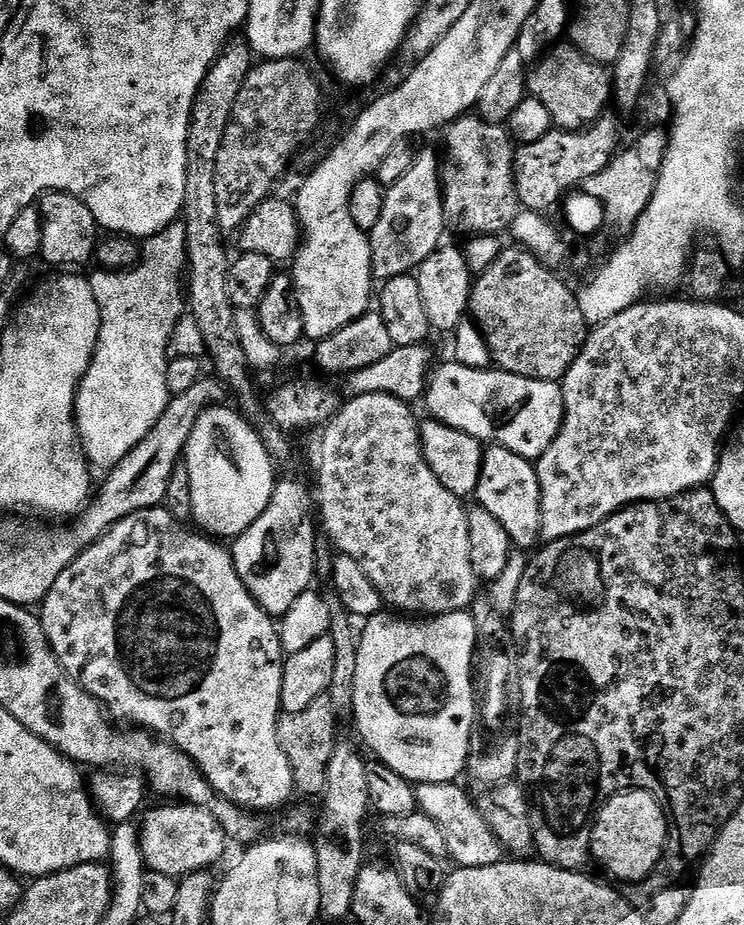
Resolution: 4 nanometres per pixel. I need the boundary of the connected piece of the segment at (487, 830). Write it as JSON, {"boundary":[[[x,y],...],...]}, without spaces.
{"boundary":[[[430,782],[429,784],[415,785],[416,807],[425,812],[430,818],[434,818],[437,829],[448,835],[452,843],[452,852],[461,856],[461,861],[466,862],[467,867],[490,866],[498,864],[505,859],[506,851],[500,840],[495,836],[488,824],[488,817],[482,811],[472,805],[472,800],[460,789],[456,782]]]}

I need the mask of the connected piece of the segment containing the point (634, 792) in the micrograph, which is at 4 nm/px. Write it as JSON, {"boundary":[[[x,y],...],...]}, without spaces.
{"boundary":[[[630,788],[616,793],[597,811],[589,836],[592,855],[620,882],[639,882],[655,869],[661,860],[670,822],[659,797],[649,789]]]}

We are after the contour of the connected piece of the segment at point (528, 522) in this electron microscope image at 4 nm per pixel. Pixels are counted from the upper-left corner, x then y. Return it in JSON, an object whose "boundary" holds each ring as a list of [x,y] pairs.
{"boundary":[[[500,444],[485,447],[484,465],[474,493],[474,500],[479,507],[490,510],[490,514],[494,514],[498,522],[502,522],[506,534],[510,534],[512,543],[517,549],[532,547],[535,549],[541,543],[543,533],[542,494],[533,461],[514,454]]]}

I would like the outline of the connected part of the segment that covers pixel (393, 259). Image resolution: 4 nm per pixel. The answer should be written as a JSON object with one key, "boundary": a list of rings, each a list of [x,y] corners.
{"boundary":[[[417,155],[414,166],[387,189],[384,209],[378,222],[370,229],[374,253],[374,272],[381,281],[396,276],[415,273],[434,250],[441,247],[444,236],[444,185],[442,183],[442,160],[438,155]]]}

